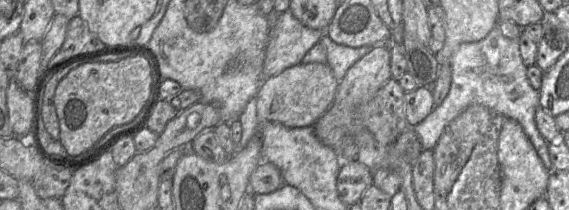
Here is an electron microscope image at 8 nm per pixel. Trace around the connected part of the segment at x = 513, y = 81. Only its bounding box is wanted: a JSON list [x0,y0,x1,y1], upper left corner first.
[414,26,553,171]

